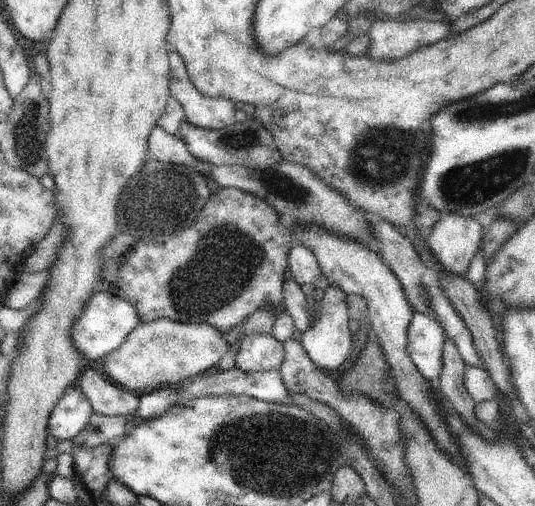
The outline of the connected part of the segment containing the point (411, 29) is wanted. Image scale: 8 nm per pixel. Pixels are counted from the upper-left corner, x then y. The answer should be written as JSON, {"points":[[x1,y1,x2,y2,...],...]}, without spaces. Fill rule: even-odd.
{"points":[[414,18,405,21,374,19,371,26,371,45,367,55,380,60,394,60,410,54,420,46,428,46,446,38,450,32,448,20]]}

